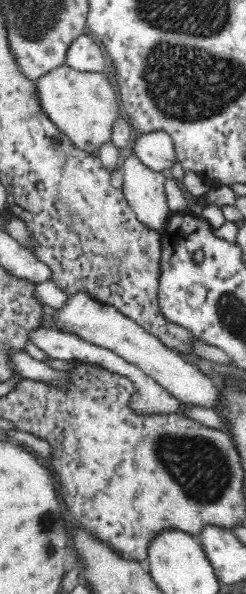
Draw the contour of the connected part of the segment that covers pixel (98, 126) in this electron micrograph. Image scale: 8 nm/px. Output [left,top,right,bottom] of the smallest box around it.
[36,63,125,156]

